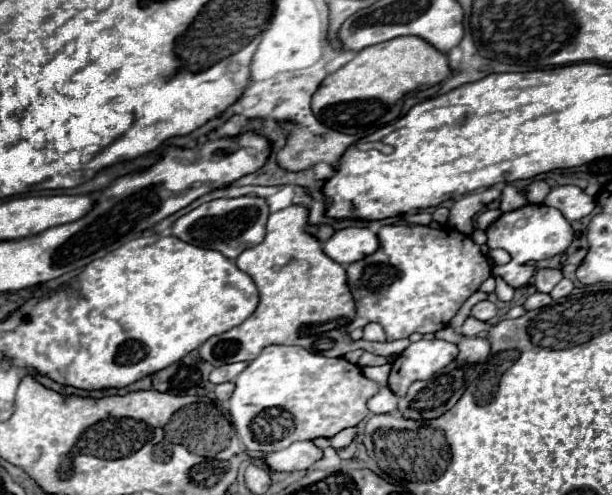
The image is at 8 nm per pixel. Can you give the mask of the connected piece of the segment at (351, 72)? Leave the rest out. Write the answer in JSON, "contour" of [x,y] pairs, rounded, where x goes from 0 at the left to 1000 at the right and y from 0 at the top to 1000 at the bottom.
{"contour":[[[649,75],[590,99],[570,127],[534,152],[508,200],[508,224],[538,261],[567,273],[600,273],[655,232],[662,192],[701,180],[734,152],[737,135],[727,107],[685,75]]]}

